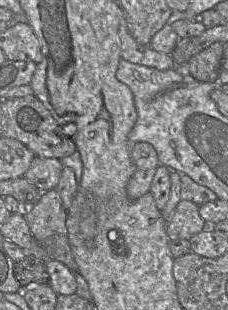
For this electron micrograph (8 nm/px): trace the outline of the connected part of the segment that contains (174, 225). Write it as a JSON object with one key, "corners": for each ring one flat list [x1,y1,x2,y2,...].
{"corners":[[181,199,167,224,167,236,170,241,190,240,207,227,208,225,199,214,199,206]]}

